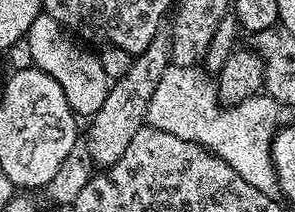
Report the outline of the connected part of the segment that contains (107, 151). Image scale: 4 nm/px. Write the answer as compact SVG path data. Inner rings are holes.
M161 32L153 36L153 44L149 44L145 52L132 57L129 72L125 72L125 76L112 81L111 91L105 96L105 104L101 104L96 114L90 115L91 127L85 135L89 156L96 167L106 168L117 164L117 160L121 160L121 155L125 153L125 148L129 148L133 136L137 136L139 129L145 125L149 99L157 88L157 80L161 80L165 68L170 65L172 65L171 35Z

